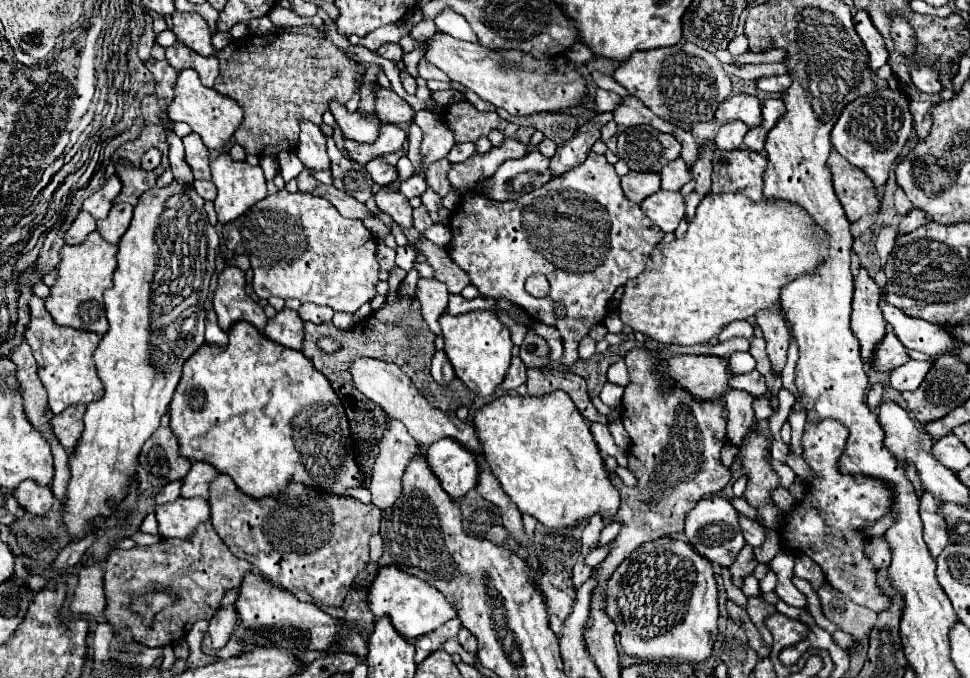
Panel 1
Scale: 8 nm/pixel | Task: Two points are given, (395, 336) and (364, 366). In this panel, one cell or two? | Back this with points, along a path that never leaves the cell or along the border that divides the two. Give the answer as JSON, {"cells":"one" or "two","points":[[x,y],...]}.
{"cells":"two","points":[[363,398],[361,393],[355,390],[348,371],[349,364],[358,357],[371,357],[395,363],[419,390]]}

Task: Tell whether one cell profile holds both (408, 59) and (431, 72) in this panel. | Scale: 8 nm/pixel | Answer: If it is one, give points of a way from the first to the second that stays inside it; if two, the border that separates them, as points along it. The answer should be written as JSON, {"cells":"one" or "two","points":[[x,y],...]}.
{"cells":"two","points":[[420,77],[418,71],[418,63],[424,58]]}

